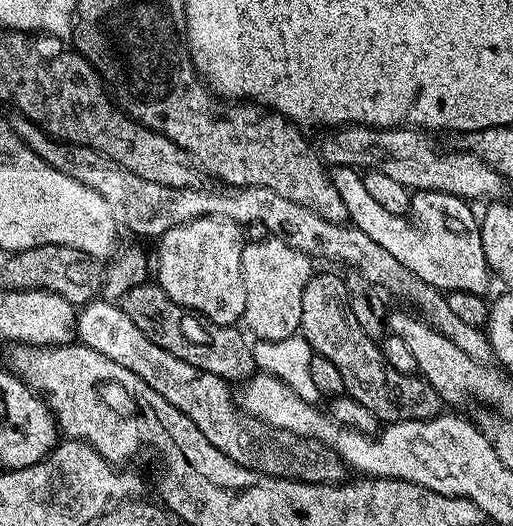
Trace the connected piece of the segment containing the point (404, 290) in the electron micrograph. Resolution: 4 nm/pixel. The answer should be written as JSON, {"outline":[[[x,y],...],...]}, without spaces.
{"outline":[[[20,118],[17,123],[19,136],[40,155],[53,169],[61,169],[65,177],[73,177],[73,181],[81,181],[81,185],[89,185],[89,189],[97,189],[109,209],[113,209],[113,217],[120,228],[132,231],[135,235],[144,235],[152,241],[158,240],[169,229],[174,229],[186,222],[197,221],[198,218],[221,218],[225,221],[238,223],[243,229],[251,222],[264,224],[270,234],[282,237],[286,243],[305,253],[312,260],[335,261],[343,263],[356,274],[365,276],[378,287],[382,287],[392,296],[407,297],[423,309],[424,318],[428,323],[449,338],[461,351],[464,351],[481,363],[494,360],[494,351],[482,328],[466,325],[453,309],[449,308],[446,296],[437,288],[412,277],[411,273],[391,253],[386,252],[377,241],[370,239],[367,233],[361,232],[353,225],[325,221],[315,213],[305,209],[305,205],[296,205],[273,193],[273,189],[260,187],[239,187],[236,189],[219,189],[223,191],[202,191],[202,186],[170,187],[157,185],[157,181],[145,181],[145,177],[137,177],[137,173],[129,173],[121,164],[105,157],[100,151],[89,149],[85,145],[64,143],[51,138],[42,127],[30,123],[28,119]]]}

